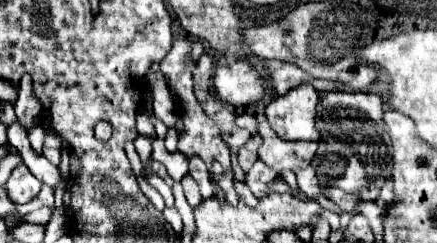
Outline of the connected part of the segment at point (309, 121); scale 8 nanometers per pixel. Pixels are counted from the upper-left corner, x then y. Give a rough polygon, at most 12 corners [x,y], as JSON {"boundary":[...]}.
{"boundary":[[311,84],[295,86],[275,98],[265,116],[275,126],[287,114],[289,140],[319,140],[315,106],[319,94]]}

